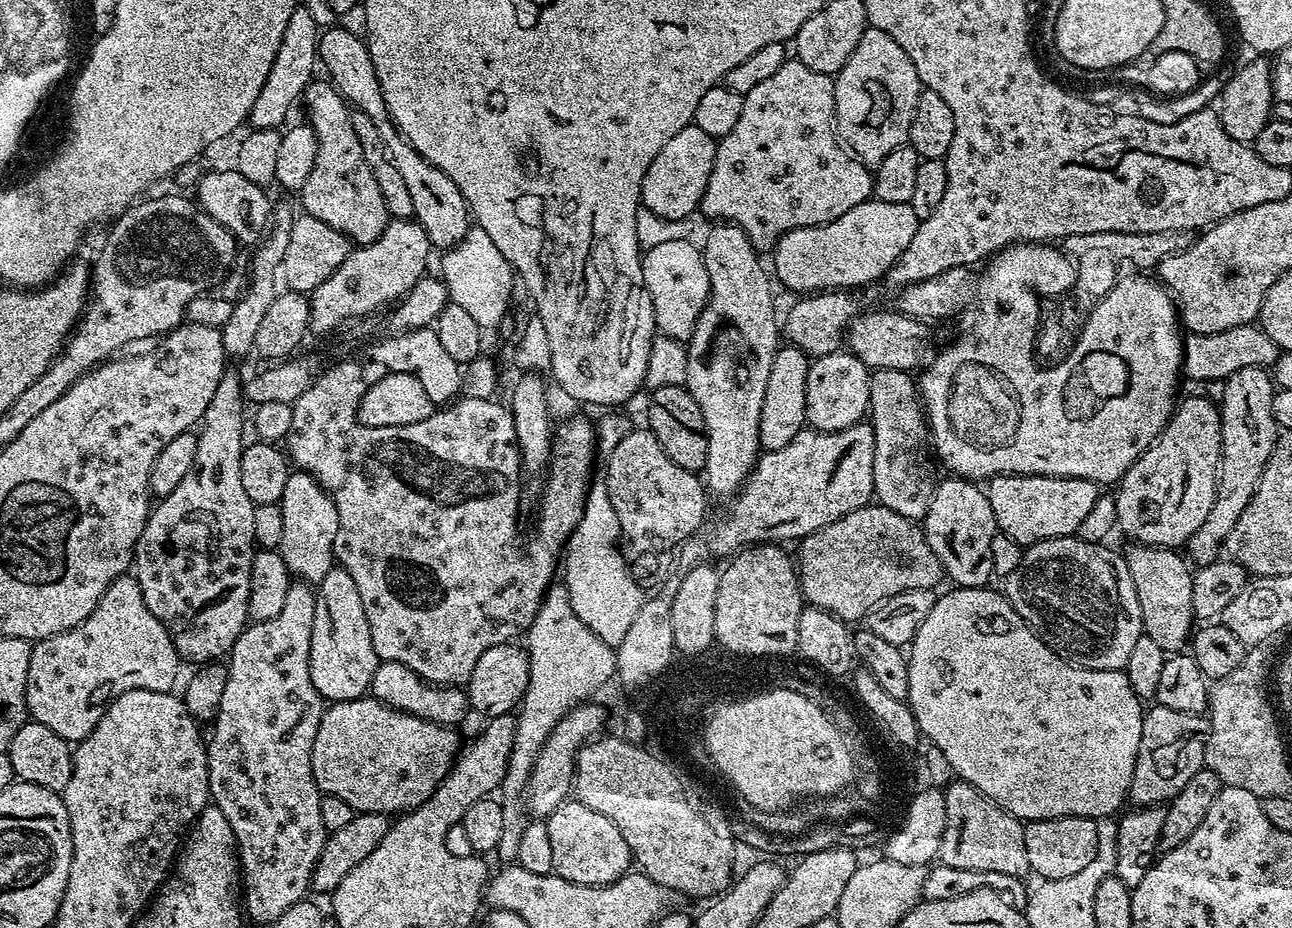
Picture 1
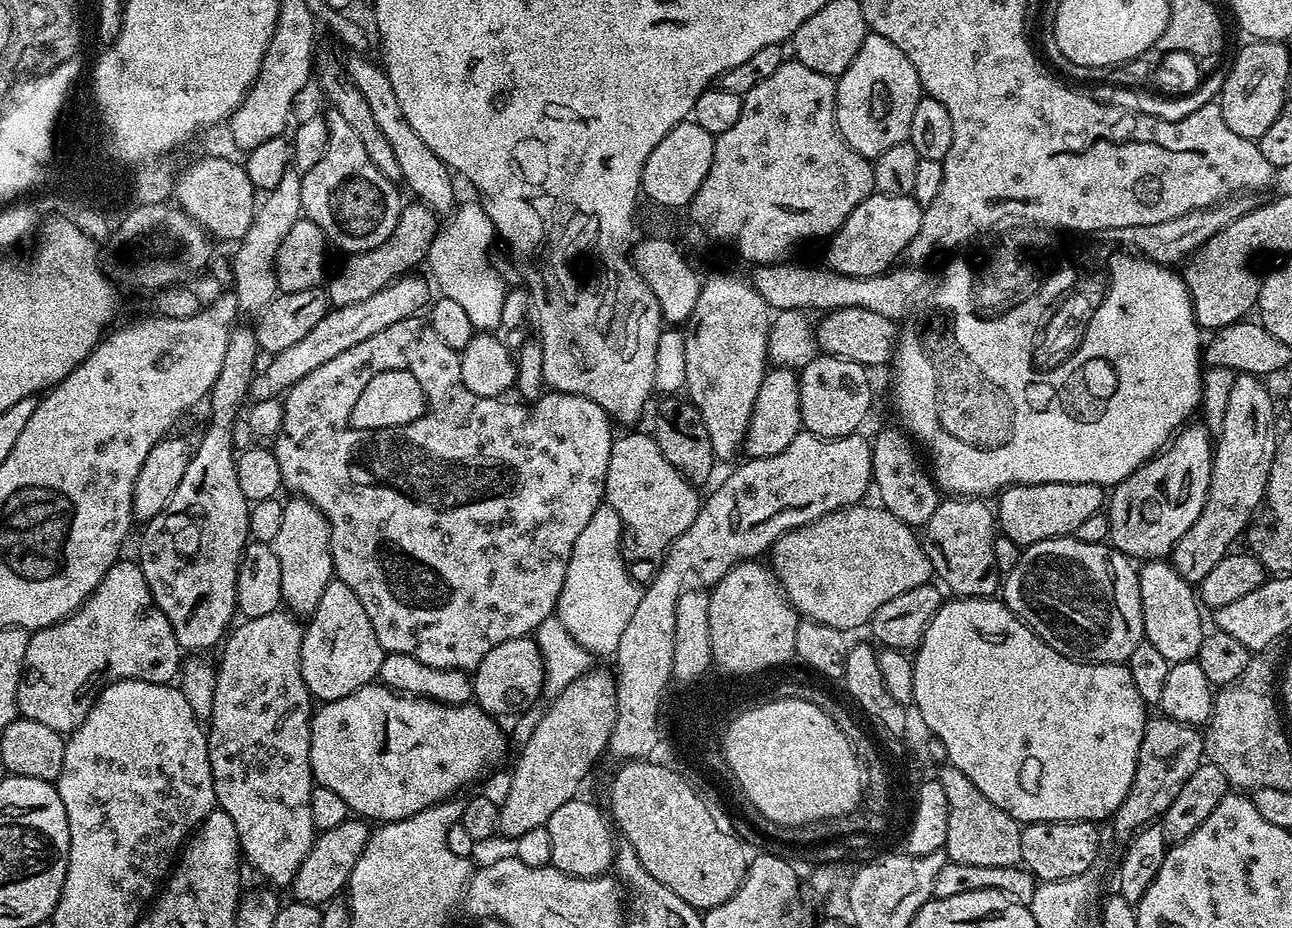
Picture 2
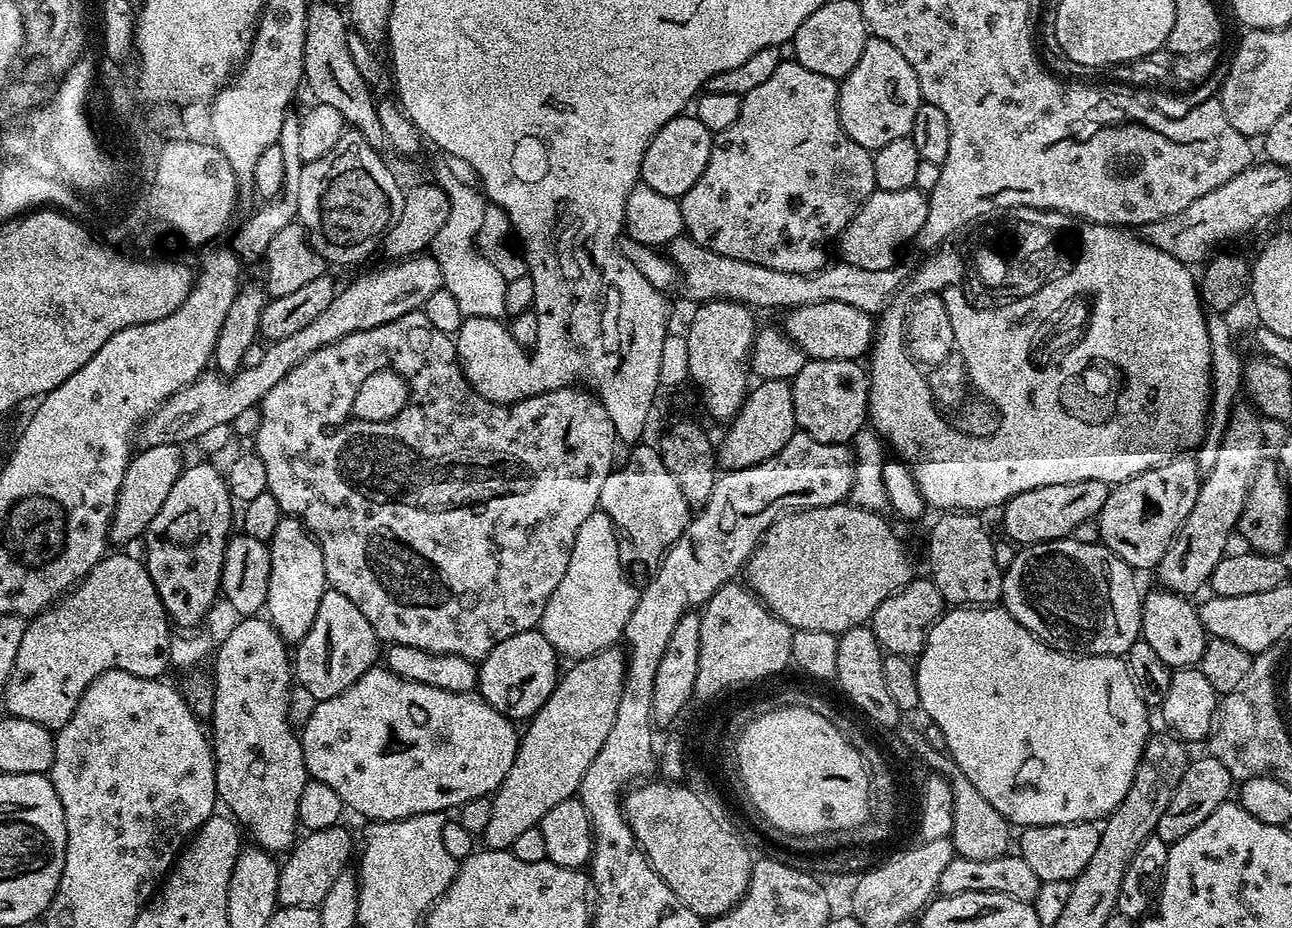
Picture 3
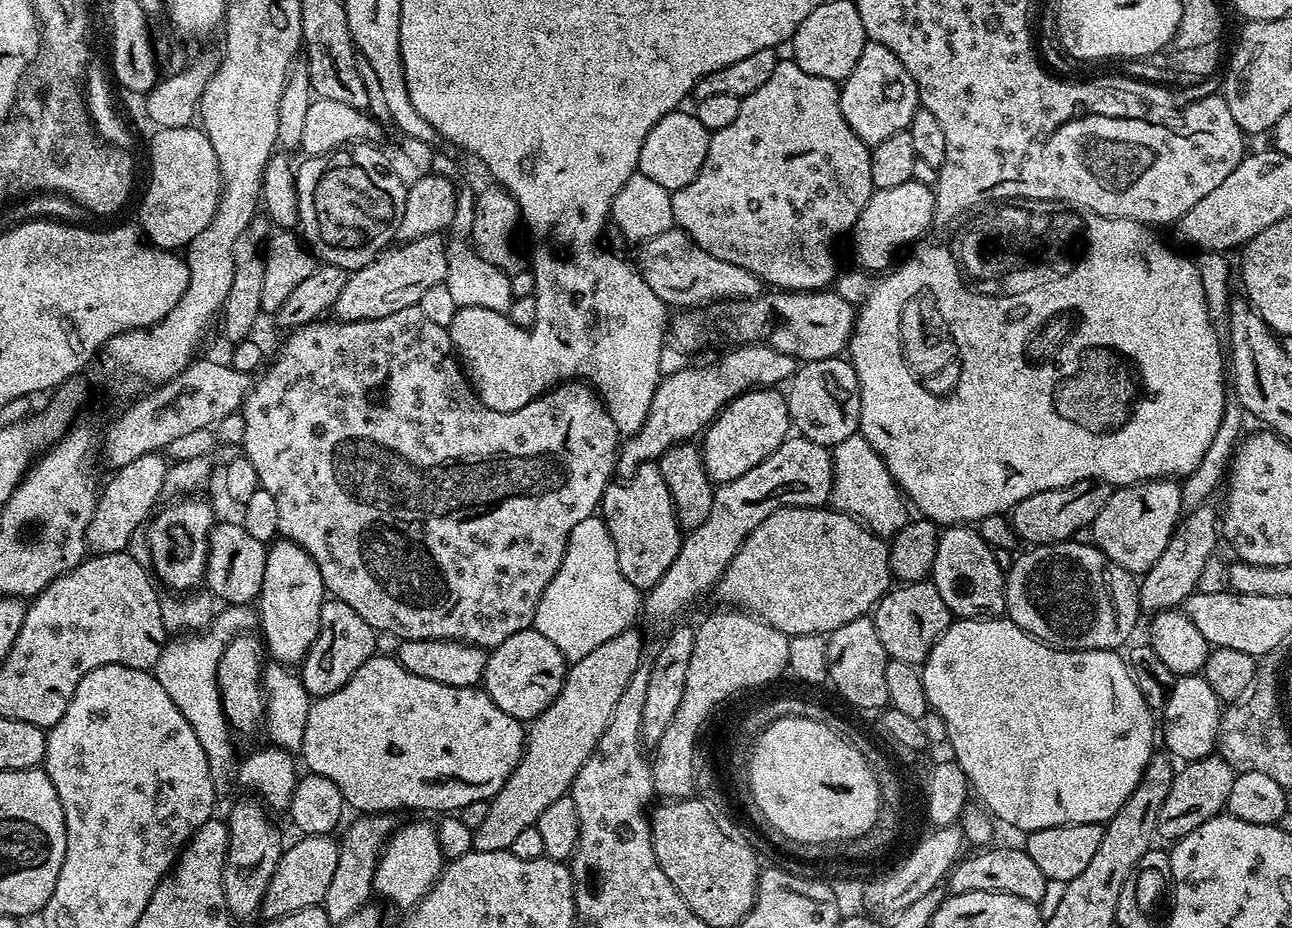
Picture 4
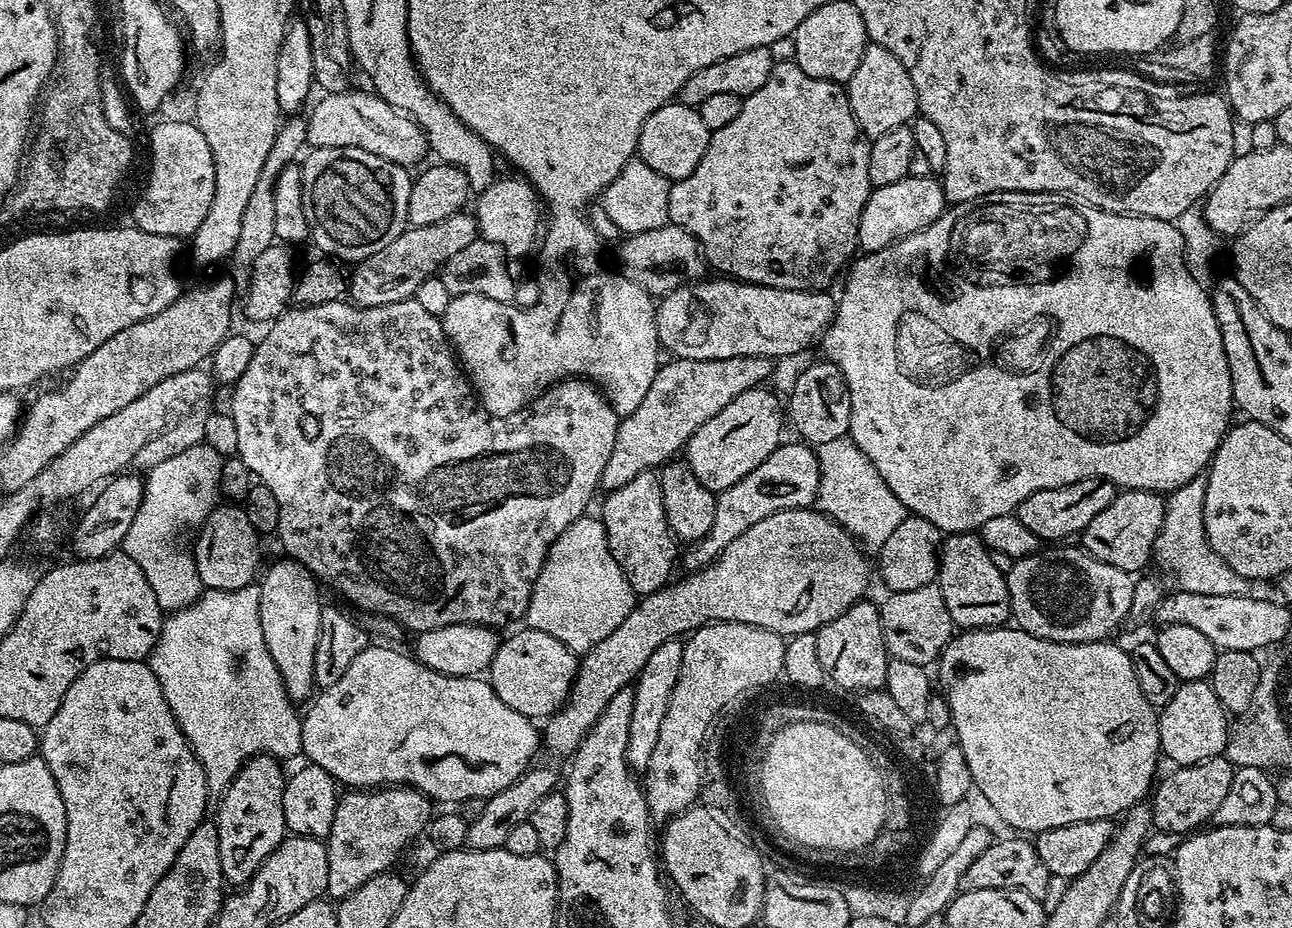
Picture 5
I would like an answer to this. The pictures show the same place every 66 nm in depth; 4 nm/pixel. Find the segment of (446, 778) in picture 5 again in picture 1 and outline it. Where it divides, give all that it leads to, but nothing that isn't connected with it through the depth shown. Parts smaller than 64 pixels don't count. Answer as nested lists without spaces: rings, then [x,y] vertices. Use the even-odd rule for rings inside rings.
[[[368,694],[359,700],[337,700],[325,707],[320,719],[312,747],[312,778],[323,795],[342,798],[353,813],[403,814],[422,806],[422,802],[426,802],[426,798],[430,798],[436,787],[448,777],[462,749],[462,740],[456,737],[456,732],[455,727],[425,720],[423,716],[409,712],[399,712]]]

